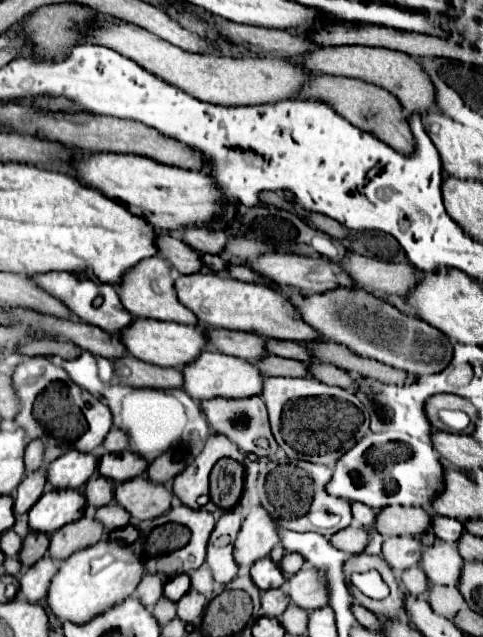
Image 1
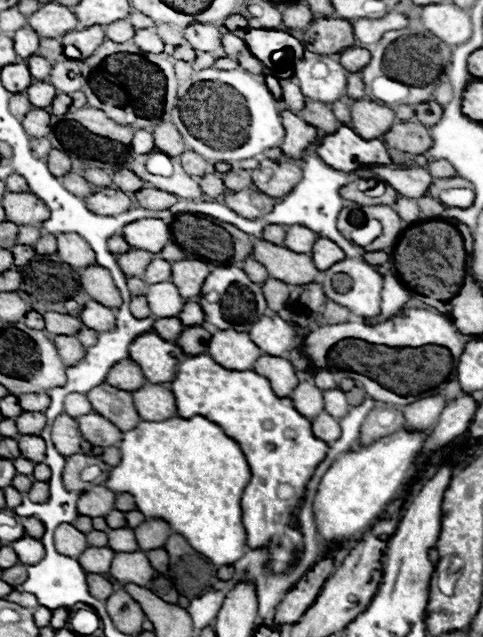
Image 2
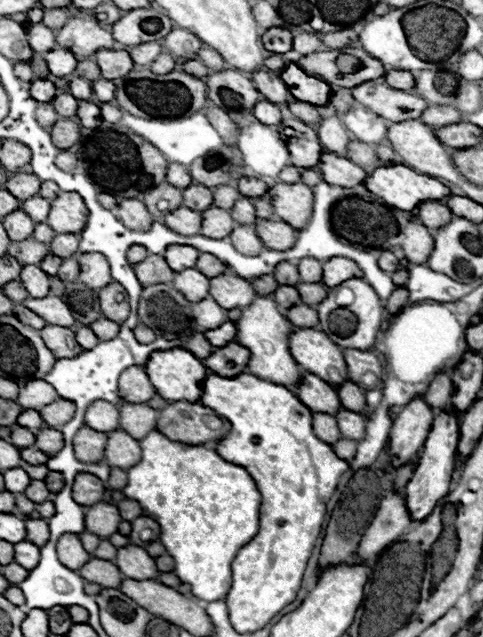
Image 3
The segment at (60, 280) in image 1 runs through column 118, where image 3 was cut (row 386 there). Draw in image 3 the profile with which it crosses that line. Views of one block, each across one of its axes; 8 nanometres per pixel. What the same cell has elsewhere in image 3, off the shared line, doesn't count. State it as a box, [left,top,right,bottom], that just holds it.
[296,372,340,416]

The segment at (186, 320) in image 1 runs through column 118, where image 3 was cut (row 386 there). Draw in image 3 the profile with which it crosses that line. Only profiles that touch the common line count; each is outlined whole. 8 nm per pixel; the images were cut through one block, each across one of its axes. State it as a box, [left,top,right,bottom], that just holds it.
[236,296,302,390]

